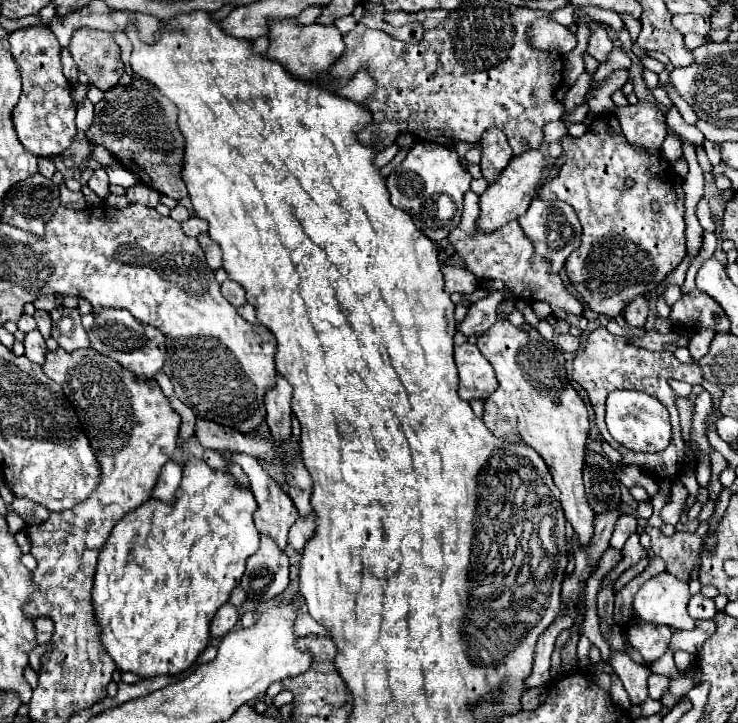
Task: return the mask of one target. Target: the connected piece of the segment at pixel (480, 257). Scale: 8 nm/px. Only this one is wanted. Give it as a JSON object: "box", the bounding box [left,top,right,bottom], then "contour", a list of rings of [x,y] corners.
{"box":[448,191,584,319],"contour":[[[468,191],[464,195],[464,217],[460,225],[448,235],[454,253],[466,263],[466,267],[478,279],[500,279],[506,287],[510,287],[516,293],[518,299],[526,303],[546,301],[552,307],[552,315],[556,319],[564,319],[568,313],[584,315],[584,305],[574,295],[568,293],[560,275],[550,271],[550,261],[534,253],[534,247],[530,239],[522,235],[522,227],[518,225],[518,221],[510,221],[508,225],[496,229],[494,233],[480,233],[478,215],[480,215],[478,195]]]}

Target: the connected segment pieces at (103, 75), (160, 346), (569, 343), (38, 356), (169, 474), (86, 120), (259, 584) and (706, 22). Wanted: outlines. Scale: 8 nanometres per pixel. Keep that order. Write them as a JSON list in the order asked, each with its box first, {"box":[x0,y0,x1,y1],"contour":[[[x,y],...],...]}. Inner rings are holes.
[{"box":[70,27,124,91],"contour":[[[82,27],[72,35],[70,53],[82,73],[90,77],[98,89],[106,91],[114,87],[124,73],[124,63],[120,61],[120,49],[112,35],[106,31]]]},{"box":[88,309,166,379],"contour":[[[106,309],[102,311],[102,315],[96,315],[96,323],[94,327],[88,331],[90,343],[92,347],[114,359],[116,363],[120,363],[124,369],[132,371],[138,377],[146,377],[146,379],[154,379],[156,373],[162,371],[164,367],[164,355],[166,355],[166,335],[150,325],[142,325],[138,323],[130,313],[118,309]]]},{"box":[556,333,580,353],"contour":[[[570,333],[558,335],[556,343],[558,343],[558,347],[560,347],[564,353],[576,353],[576,351],[580,349],[580,339],[574,337],[574,335],[570,335]]]},{"box":[24,331,48,365],"contour":[[[30,331],[30,333],[26,335],[26,339],[24,339],[24,347],[26,347],[26,353],[24,353],[24,355],[26,355],[32,363],[44,365],[48,349],[46,349],[46,343],[44,343],[44,337],[40,335],[40,331]]]},{"box":[154,461,182,503],"contour":[[[174,461],[166,463],[166,467],[162,467],[162,475],[154,487],[154,499],[160,499],[164,503],[172,503],[174,493],[180,487],[180,481],[182,481],[182,467],[176,465]]]},{"box":[76,99,94,131],"contour":[[[84,99],[84,103],[76,111],[76,125],[78,125],[78,129],[86,131],[90,127],[90,123],[92,123],[92,117],[94,117],[94,107],[92,107],[92,103],[88,99]]]},{"box":[240,535,288,603],"contour":[[[260,535],[260,549],[248,559],[240,585],[256,603],[266,603],[286,589],[288,557],[268,535]]]},{"box":[672,13,710,37],"contour":[[[688,13],[688,15],[674,15],[672,17],[672,25],[682,33],[698,33],[702,37],[706,37],[710,33],[710,17],[706,15],[694,15],[694,13]]]}]

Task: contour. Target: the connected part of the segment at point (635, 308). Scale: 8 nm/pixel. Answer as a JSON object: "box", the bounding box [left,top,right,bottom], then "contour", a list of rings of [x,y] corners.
{"box":[624,295,650,327],"contour":[[[638,295],[638,297],[634,297],[634,299],[626,305],[626,309],[624,309],[624,319],[626,319],[632,327],[644,327],[648,313],[650,313],[648,297],[646,297],[646,295]]]}

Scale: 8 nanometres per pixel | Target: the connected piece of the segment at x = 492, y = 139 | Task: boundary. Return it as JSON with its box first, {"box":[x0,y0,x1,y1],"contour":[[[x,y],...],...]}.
{"box":[480,129,512,183],"contour":[[[488,129],[480,139],[480,147],[482,147],[482,161],[480,161],[482,177],[488,183],[494,183],[500,171],[510,163],[512,149],[508,145],[506,135],[498,129]]]}

